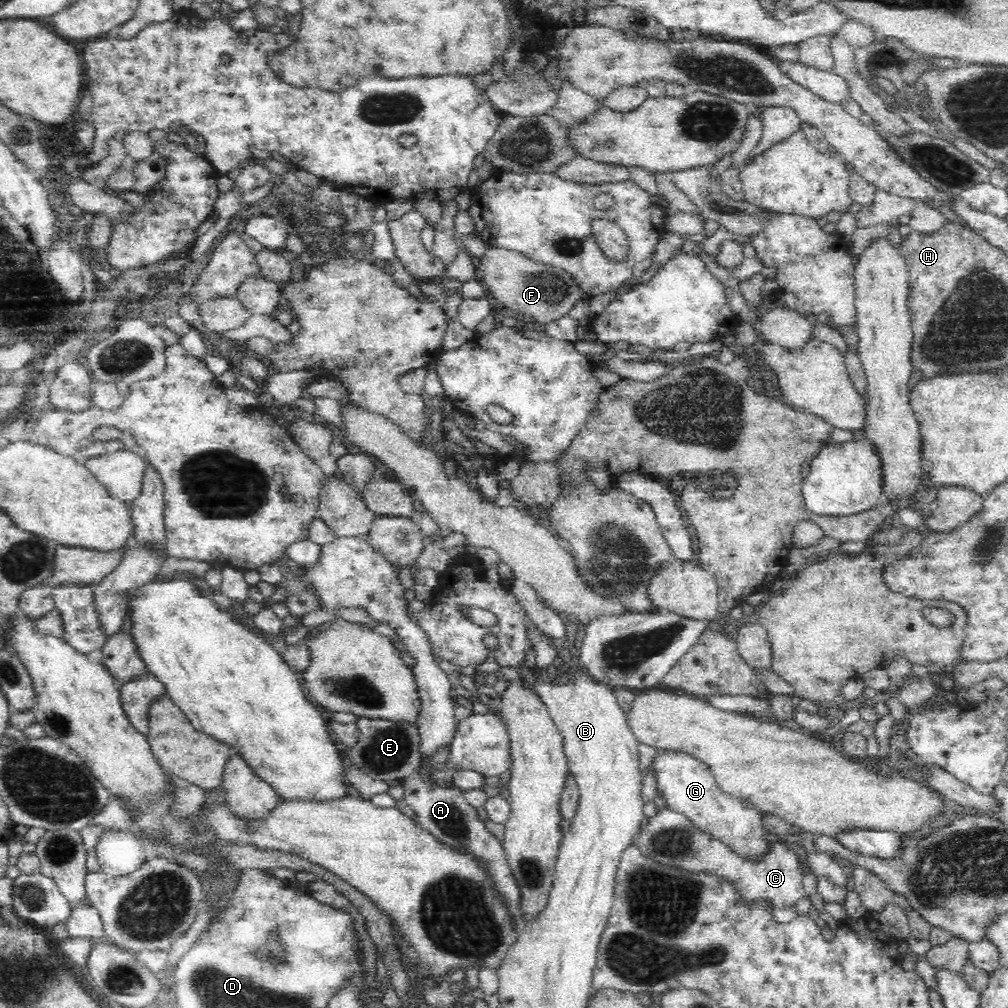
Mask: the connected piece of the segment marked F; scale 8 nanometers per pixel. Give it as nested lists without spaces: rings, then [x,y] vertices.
[[[486,247],[484,254],[477,258],[477,269],[482,272],[482,284],[487,293],[491,294],[498,305],[509,309],[513,315],[518,315],[530,319],[541,327],[546,323],[551,323],[557,318],[568,315],[576,302],[584,298],[583,292],[577,282],[562,268],[558,268],[543,262],[532,260],[521,252],[508,250],[502,247]]]

